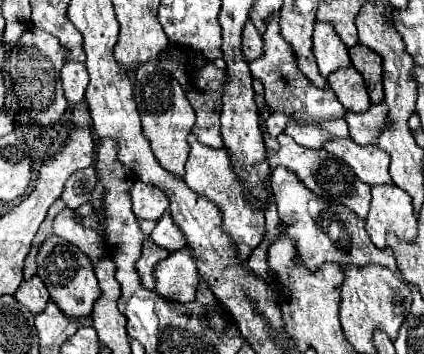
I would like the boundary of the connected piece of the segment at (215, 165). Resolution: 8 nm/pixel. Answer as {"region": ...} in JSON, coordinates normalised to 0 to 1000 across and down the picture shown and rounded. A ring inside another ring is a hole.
{"region":[[[446,381],[446,415],[450,415],[450,432],[446,432],[446,449],[436,466],[432,511],[460,545],[481,551],[502,573],[517,568],[521,602],[526,602],[526,653],[535,653],[545,681],[554,681],[554,703],[564,709],[564,737],[583,737],[592,709],[616,686],[616,675],[625,664],[620,590],[611,590],[606,568],[597,568],[587,551],[564,540],[564,523],[559,523],[559,506],[545,483],[545,460],[540,460],[531,421],[483,415],[455,381]]]}

